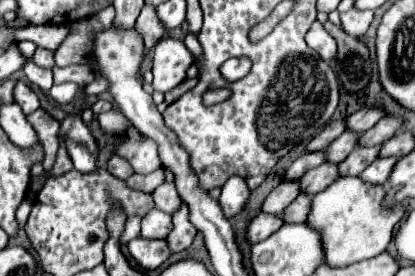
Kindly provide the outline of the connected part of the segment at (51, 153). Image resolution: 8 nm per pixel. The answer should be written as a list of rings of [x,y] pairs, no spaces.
[[[38,108],[36,112],[32,112],[30,116],[26,116],[28,122],[34,126],[40,144],[44,148],[44,170],[50,170],[54,166],[56,160],[56,150],[58,150],[58,132],[60,132],[60,122],[56,122],[52,116],[48,116],[42,108]]]

